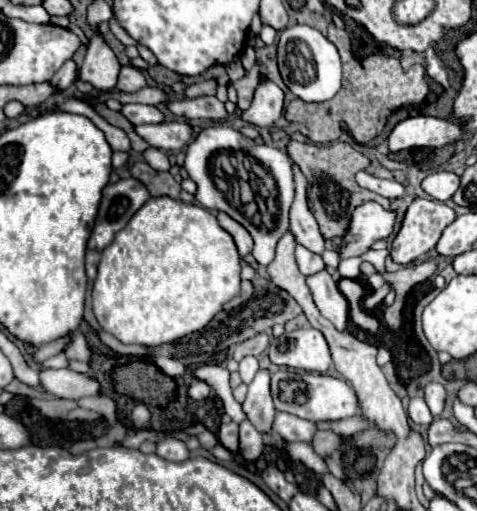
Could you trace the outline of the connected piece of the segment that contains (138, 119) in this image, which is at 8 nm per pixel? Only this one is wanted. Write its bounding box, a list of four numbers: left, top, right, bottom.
[121,103,163,125]

